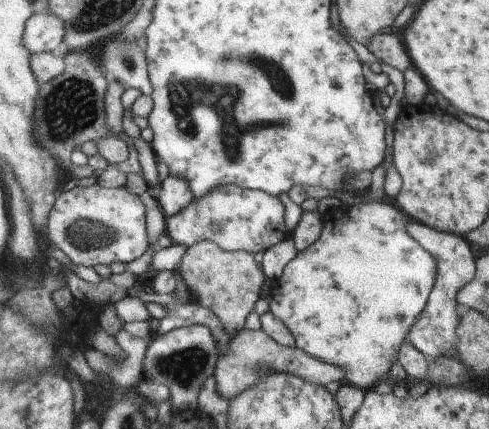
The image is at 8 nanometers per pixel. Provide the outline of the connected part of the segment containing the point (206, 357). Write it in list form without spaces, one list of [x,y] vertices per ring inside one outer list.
[[[198,323],[189,327],[174,329],[165,335],[156,335],[146,345],[142,378],[144,381],[162,383],[170,388],[172,412],[199,408],[199,394],[202,385],[215,374],[219,348],[212,329]]]

